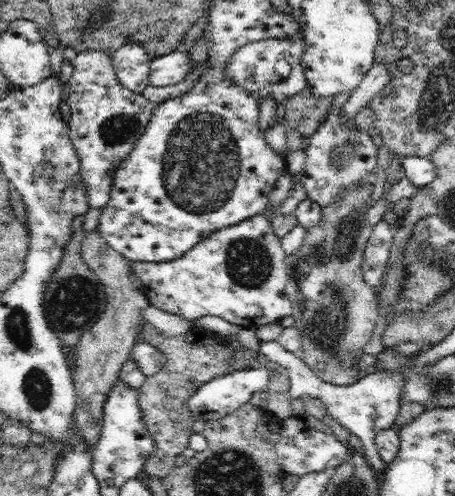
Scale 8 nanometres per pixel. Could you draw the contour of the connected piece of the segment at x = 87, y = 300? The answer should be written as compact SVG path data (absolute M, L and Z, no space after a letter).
M83 215L74 217L71 228L71 239L64 247L62 260L56 272L51 276L44 294L44 313L48 326L58 335L62 347L77 346L79 341L88 335L90 328L99 321L107 306L107 295L102 281L90 270L81 255L81 244L85 237Z

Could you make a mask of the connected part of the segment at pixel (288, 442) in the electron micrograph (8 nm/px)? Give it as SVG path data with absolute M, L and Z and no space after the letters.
M294 415L281 420L282 430L280 440L275 446L279 465L286 474L295 474L299 477L309 472L322 471L328 467L338 466L348 460L350 450L333 434L324 434L305 424L302 416Z

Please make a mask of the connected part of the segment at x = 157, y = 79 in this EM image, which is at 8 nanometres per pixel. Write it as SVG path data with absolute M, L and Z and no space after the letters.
M174 51L151 60L149 84L152 86L170 86L182 82L189 72L190 55L186 52Z

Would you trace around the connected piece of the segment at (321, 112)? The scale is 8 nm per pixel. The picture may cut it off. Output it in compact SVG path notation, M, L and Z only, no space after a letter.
M306 86L285 104L285 124L287 128L298 130L304 137L314 134L332 107L333 98L315 98Z

